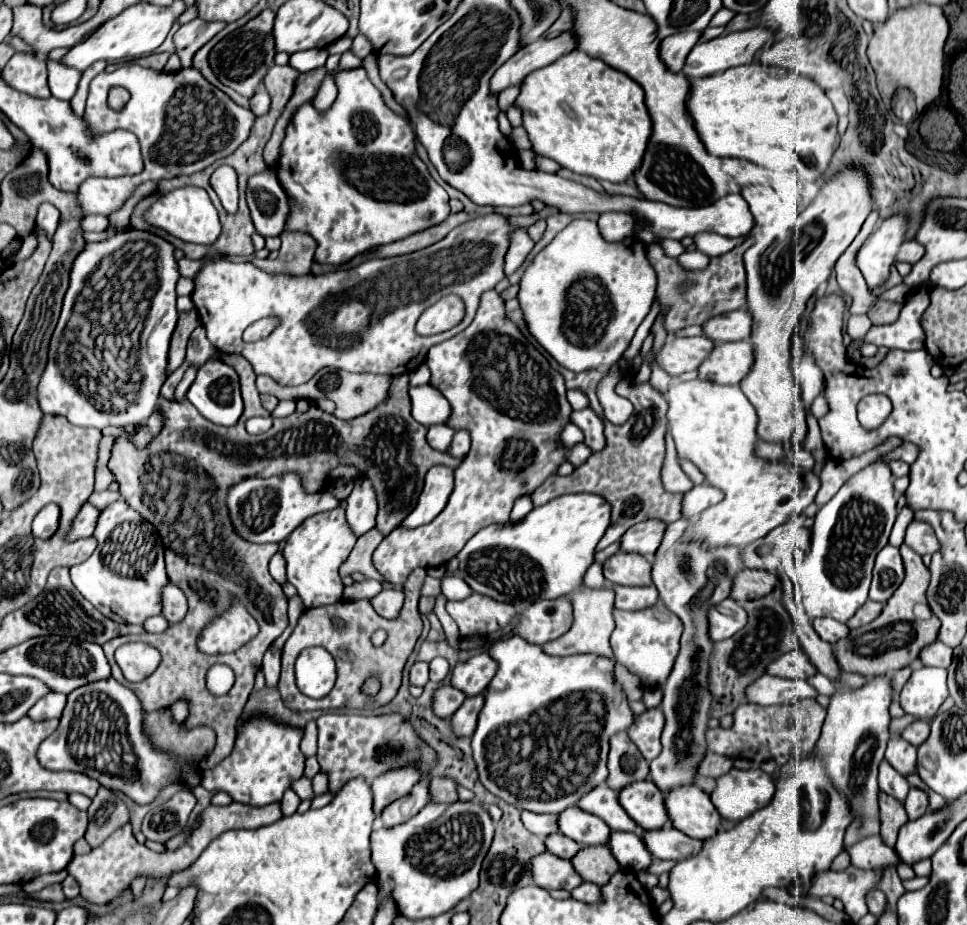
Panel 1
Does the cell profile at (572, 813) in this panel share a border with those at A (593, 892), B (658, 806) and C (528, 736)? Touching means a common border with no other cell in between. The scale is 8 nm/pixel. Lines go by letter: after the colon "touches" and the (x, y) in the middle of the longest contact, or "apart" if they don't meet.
A: apart
B: apart
C: touches (566, 808)

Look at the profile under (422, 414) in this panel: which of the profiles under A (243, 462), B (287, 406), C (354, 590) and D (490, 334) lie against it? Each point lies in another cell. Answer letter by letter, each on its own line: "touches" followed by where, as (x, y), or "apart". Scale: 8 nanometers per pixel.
A: touches (411, 411)
B: apart
C: apart
D: touches (447, 400)

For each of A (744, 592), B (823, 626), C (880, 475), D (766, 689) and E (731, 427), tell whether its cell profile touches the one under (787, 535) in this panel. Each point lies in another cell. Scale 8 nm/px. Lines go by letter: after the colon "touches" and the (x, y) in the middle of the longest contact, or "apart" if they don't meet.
A: touches (762, 569)
B: apart
C: touches (810, 540)
D: apart
E: touches (767, 533)

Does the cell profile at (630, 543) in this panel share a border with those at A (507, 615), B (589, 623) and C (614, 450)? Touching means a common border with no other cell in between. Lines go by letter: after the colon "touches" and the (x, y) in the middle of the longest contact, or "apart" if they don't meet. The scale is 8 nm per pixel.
A: apart
B: apart
C: touches (640, 522)

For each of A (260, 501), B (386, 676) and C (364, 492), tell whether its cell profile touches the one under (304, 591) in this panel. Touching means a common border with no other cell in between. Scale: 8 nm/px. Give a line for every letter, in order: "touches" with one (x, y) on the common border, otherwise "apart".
A: touches (309, 517)
B: touches (324, 604)
C: touches (348, 524)

